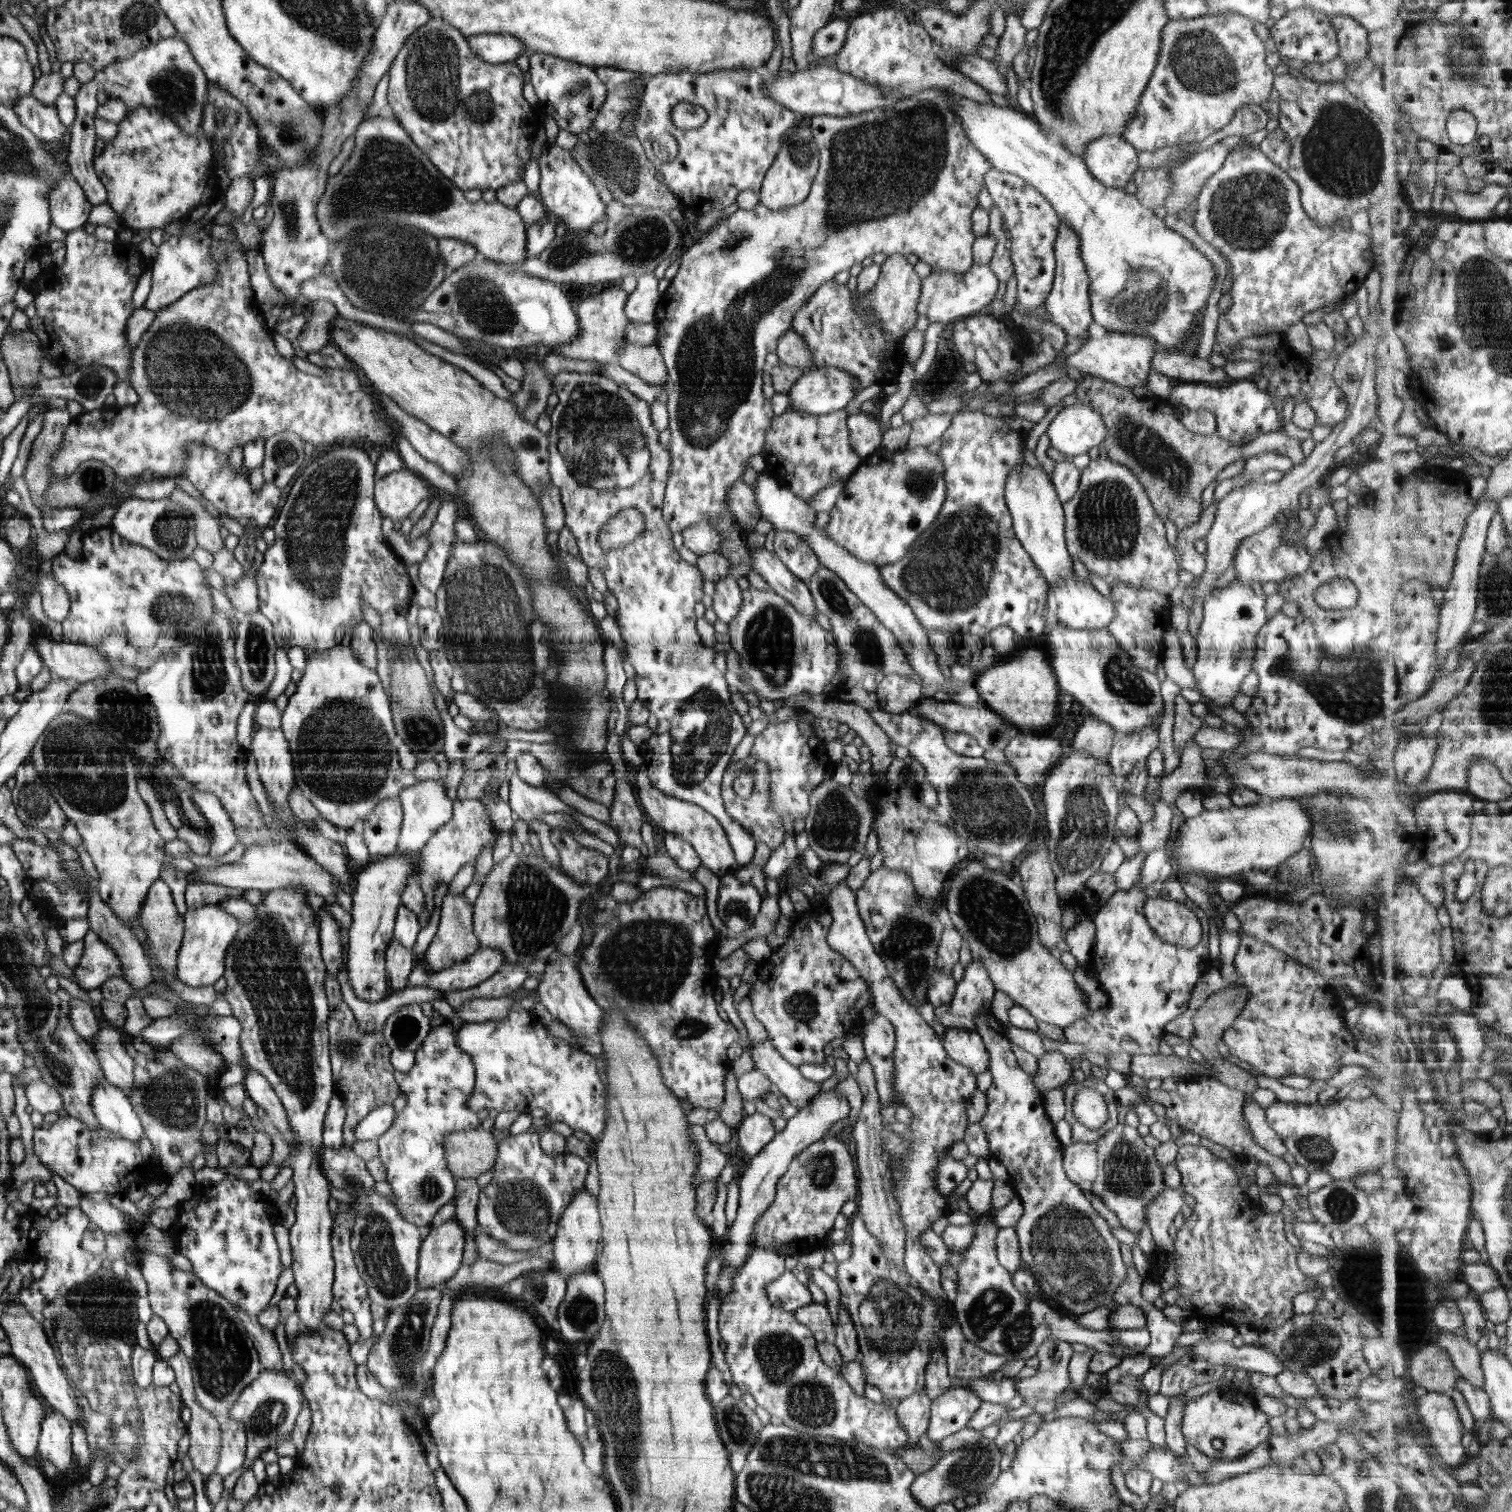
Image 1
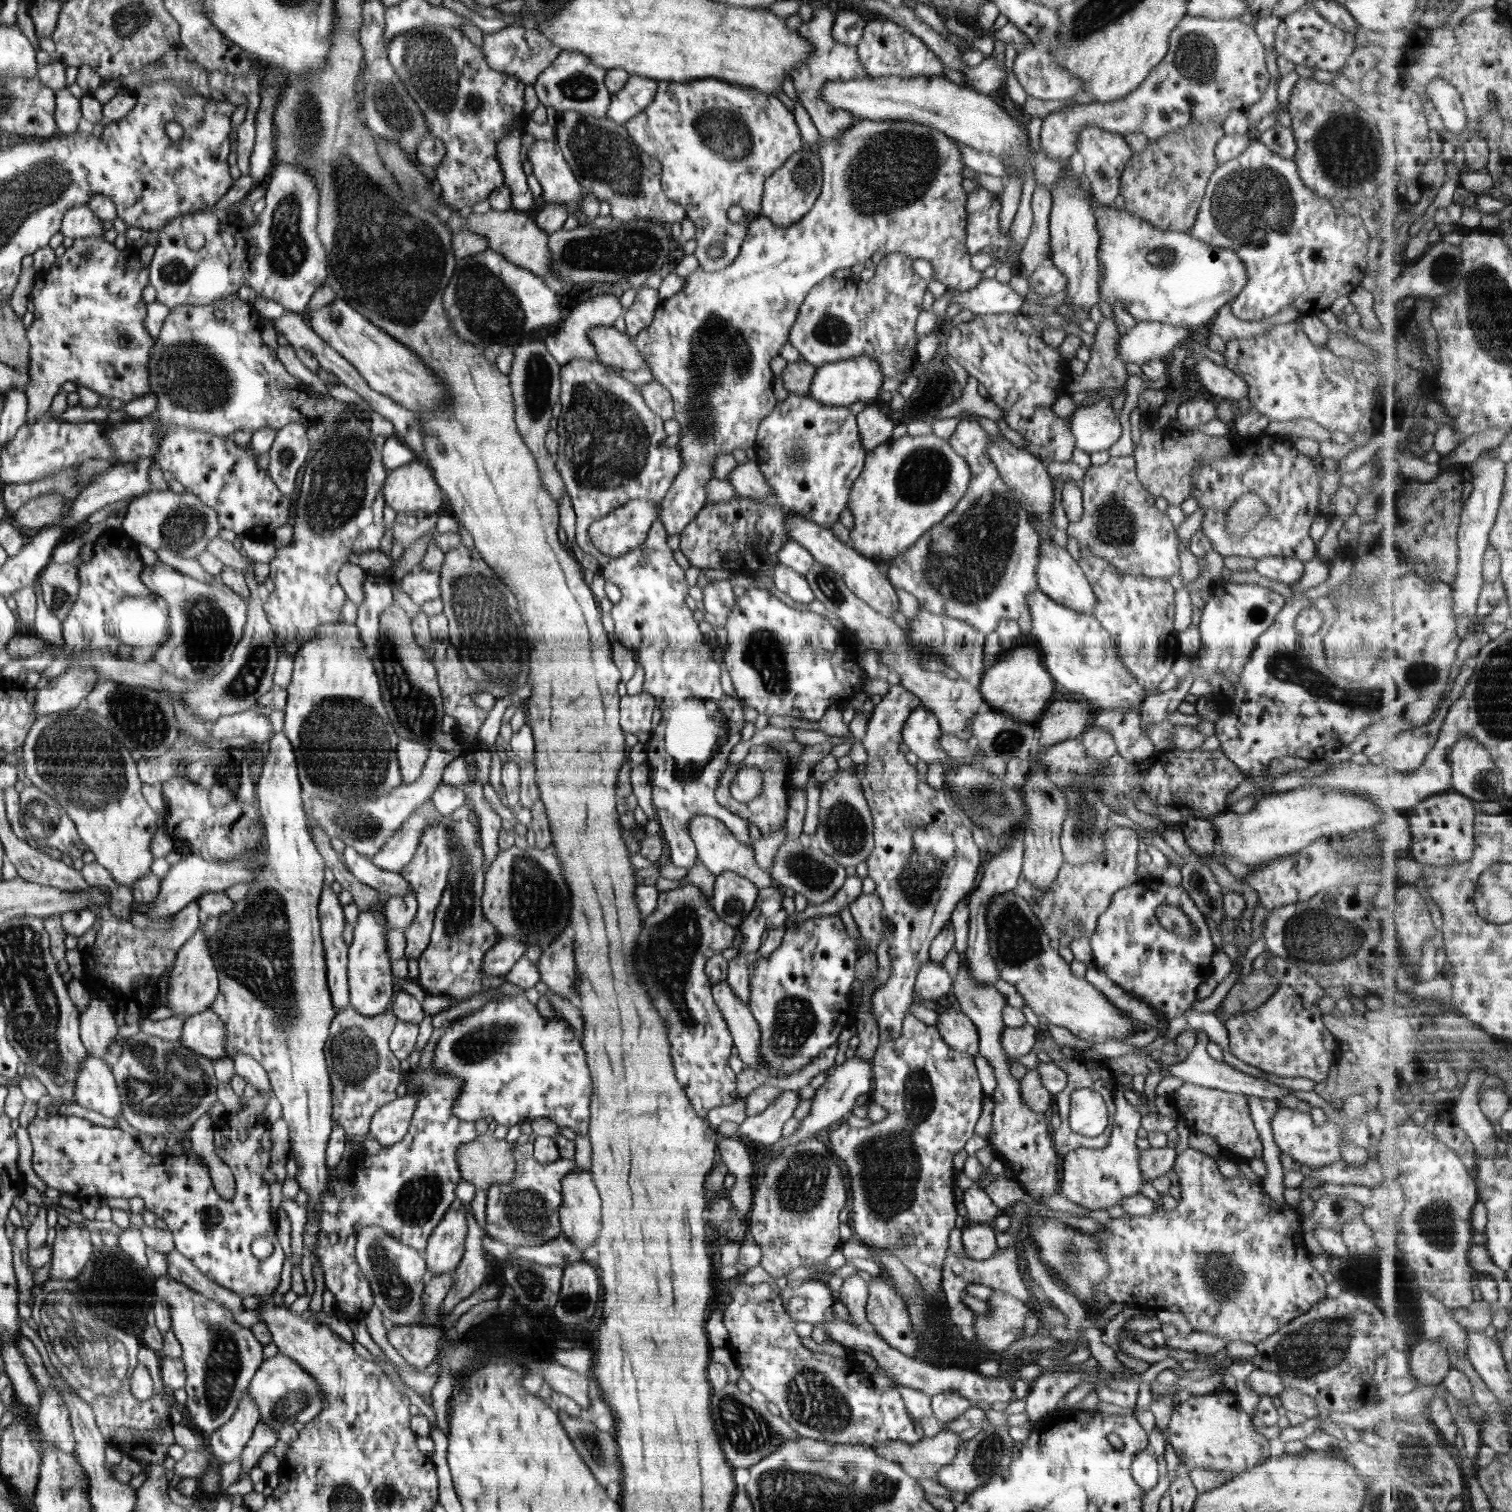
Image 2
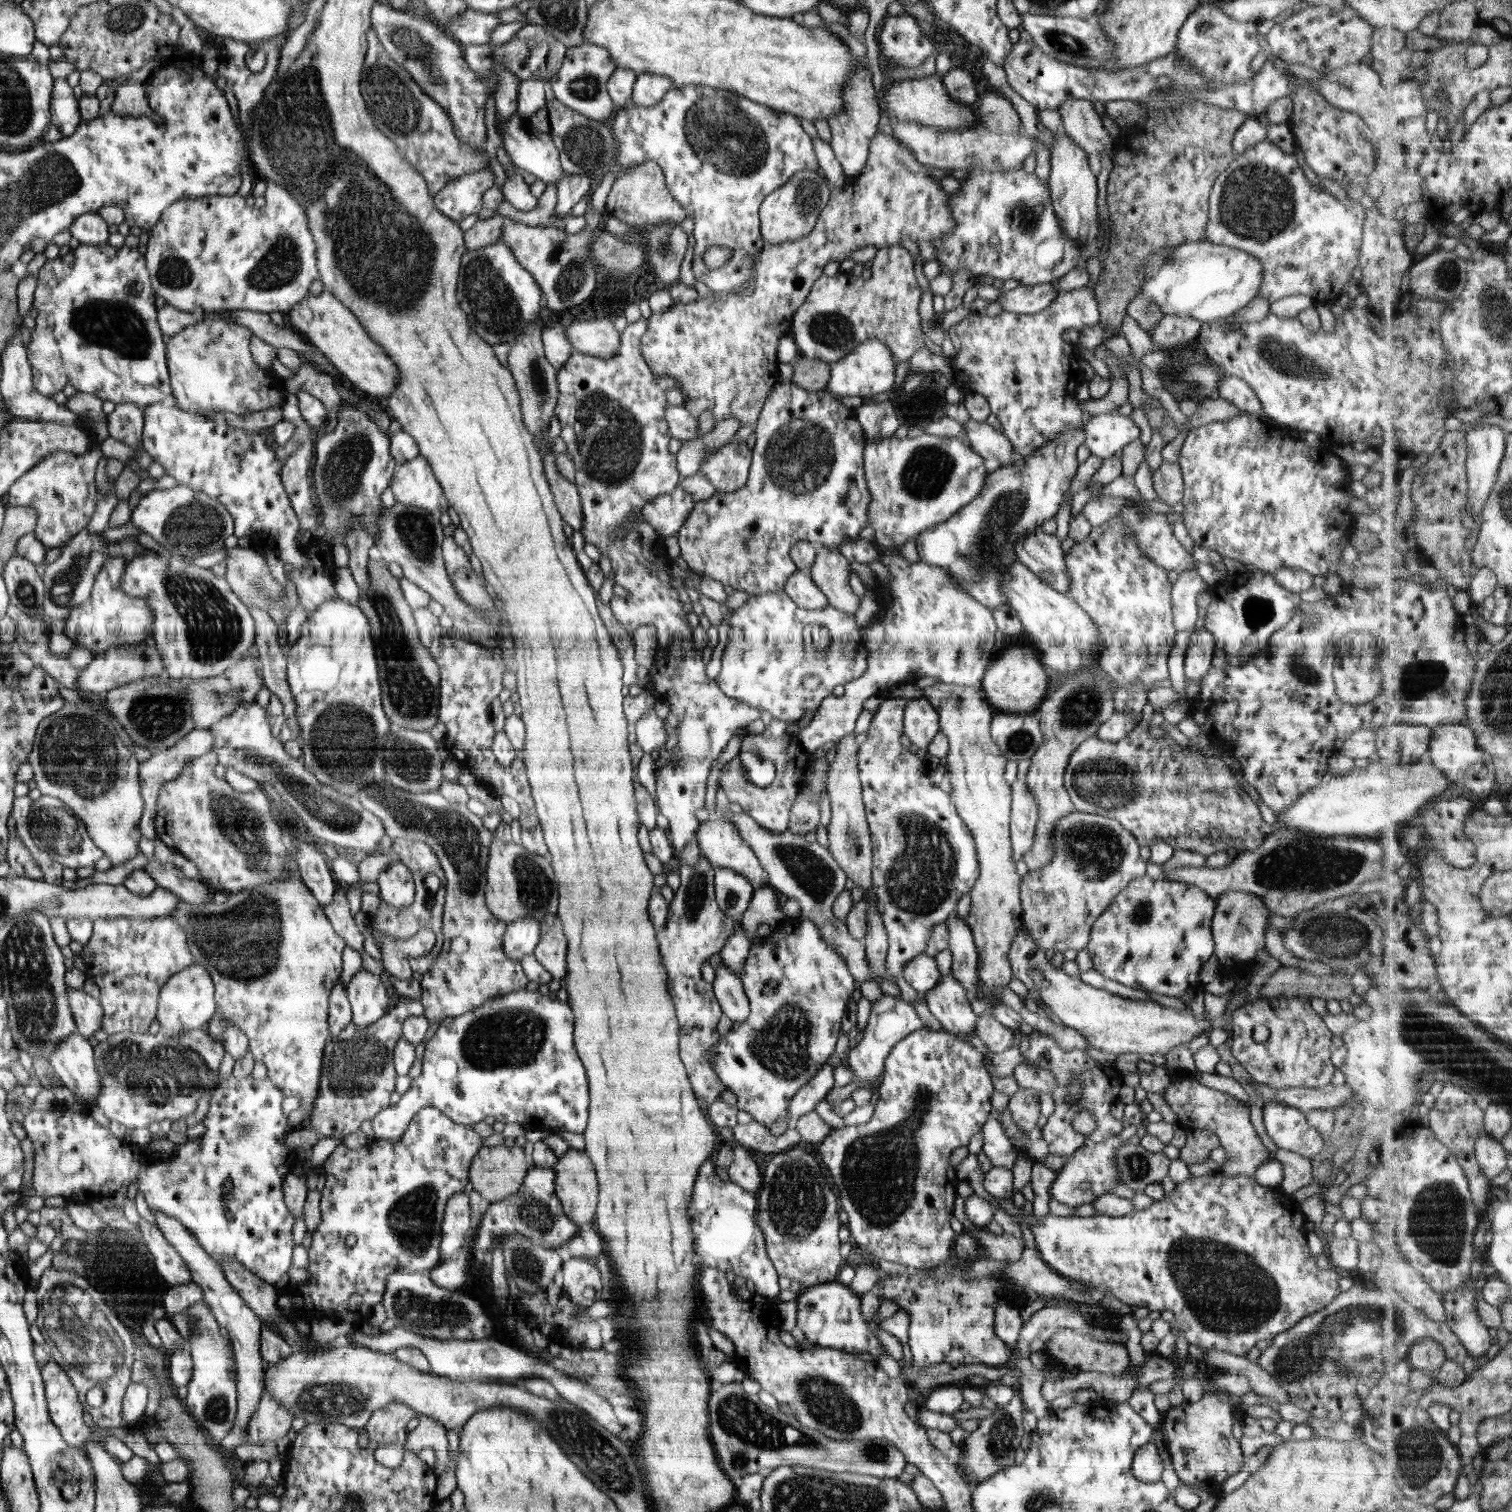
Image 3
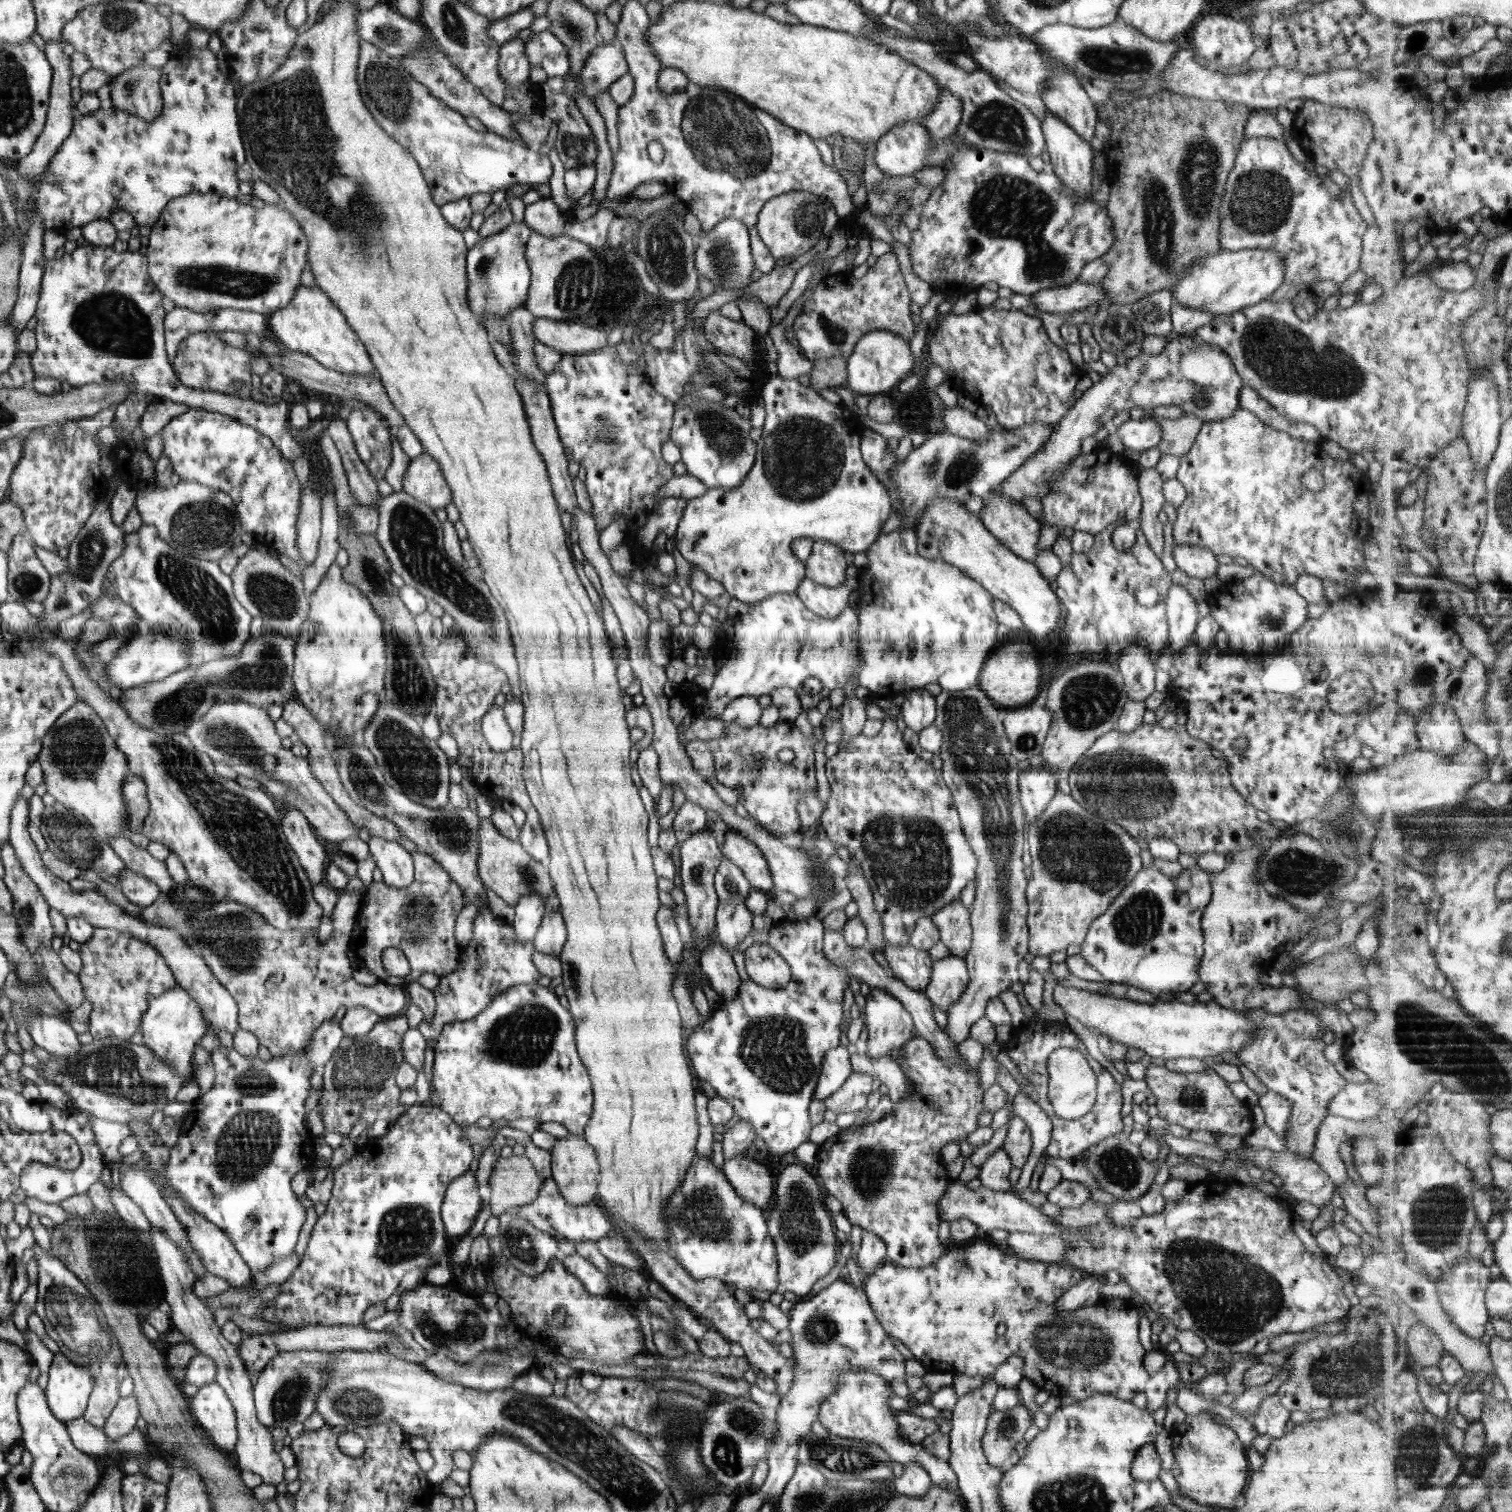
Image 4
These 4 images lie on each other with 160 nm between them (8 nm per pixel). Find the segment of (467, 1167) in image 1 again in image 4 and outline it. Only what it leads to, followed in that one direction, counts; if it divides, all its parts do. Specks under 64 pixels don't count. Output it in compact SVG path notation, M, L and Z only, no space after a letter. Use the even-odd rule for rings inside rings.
M526 1155L498 1157L488 1180L492 1214L498 1216L530 1204L541 1190L543 1180Z

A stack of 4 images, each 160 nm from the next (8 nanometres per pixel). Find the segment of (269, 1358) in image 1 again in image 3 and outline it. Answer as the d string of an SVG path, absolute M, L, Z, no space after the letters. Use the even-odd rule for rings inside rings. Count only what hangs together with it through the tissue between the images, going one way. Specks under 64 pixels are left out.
M140 1219L136 1224L144 1240L146 1250L150 1252L156 1263L156 1271L171 1287L192 1283L190 1270L182 1256L166 1242L166 1237L156 1225Z

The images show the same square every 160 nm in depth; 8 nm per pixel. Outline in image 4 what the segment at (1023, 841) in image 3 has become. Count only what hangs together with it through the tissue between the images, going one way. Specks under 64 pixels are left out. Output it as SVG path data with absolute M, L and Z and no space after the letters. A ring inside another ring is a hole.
M1050 767L1028 768L1021 772L1020 805L1024 809L1026 830L1040 817L1060 788L1056 771Z

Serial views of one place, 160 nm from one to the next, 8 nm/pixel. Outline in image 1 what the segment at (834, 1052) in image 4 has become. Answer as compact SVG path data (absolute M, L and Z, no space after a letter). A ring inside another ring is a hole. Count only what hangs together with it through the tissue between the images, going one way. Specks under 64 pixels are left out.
M758 1113L746 1116L738 1128L738 1146L749 1157L756 1156L776 1134L773 1120Z

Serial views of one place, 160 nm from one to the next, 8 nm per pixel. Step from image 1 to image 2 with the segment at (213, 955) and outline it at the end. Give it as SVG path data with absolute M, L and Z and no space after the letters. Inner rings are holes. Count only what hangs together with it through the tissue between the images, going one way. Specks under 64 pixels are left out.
M200 923L197 930L177 952L175 963L169 976L168 1006L176 1010L175 1015L184 1015L185 1018L210 1010L209 1006L220 994L220 976L210 954L210 943L206 938Z

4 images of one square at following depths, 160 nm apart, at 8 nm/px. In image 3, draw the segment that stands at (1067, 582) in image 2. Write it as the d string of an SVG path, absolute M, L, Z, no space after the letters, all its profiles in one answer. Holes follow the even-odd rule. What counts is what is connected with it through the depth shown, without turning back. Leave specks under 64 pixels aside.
M1035 528L1016 543L1014 552L1022 565L1027 566L1040 580L1054 590L1070 596L1070 575L1064 564L1061 540L1054 534L1046 534Z

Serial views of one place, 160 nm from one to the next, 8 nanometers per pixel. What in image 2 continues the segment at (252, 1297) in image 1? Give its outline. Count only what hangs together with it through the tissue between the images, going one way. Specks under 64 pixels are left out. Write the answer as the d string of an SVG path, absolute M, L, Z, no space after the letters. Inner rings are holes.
M268 1094L254 1096L243 1105L238 1114L226 1113L213 1125L216 1154L231 1168L235 1178L235 1193L231 1199L223 1199L222 1195L216 1192L208 1165L201 1156L198 1159L186 1154L178 1157L167 1153L149 1155L142 1151L136 1138L120 1127L99 1126L78 1116L57 1114L44 1119L37 1116L33 1118L27 1127L29 1139L33 1144L33 1169L48 1187L72 1193L79 1199L96 1196L105 1201L107 1198L129 1199L140 1196L145 1202L145 1208L166 1222L173 1237L175 1250L188 1258L198 1271L242 1299L262 1297L262 1294L272 1295L280 1284L284 1250L276 1238L276 1216L270 1216L268 1183L264 1184L262 1180L262 1174L266 1172L270 1162L269 1152L262 1151L260 1147L262 1134L269 1130L271 1125L264 1115L264 1107L269 1097ZM258 1237L266 1238L274 1246L273 1253L266 1260L258 1260L251 1252L251 1244Z

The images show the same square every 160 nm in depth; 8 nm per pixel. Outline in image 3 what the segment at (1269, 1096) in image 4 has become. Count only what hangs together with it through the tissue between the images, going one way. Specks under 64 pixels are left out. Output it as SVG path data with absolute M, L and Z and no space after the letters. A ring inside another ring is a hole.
M1268 1100L1263 1106L1266 1132L1275 1144L1311 1159L1324 1148L1324 1139L1318 1129L1308 1124L1305 1113L1285 1102Z

